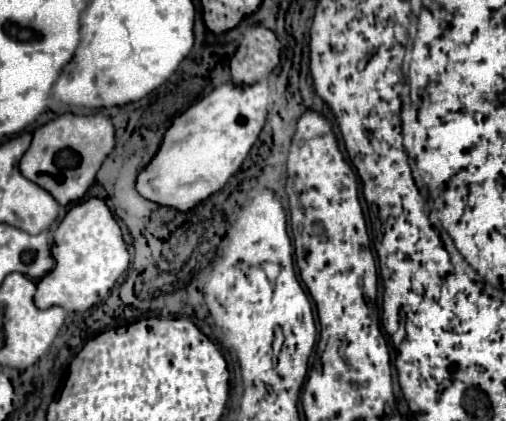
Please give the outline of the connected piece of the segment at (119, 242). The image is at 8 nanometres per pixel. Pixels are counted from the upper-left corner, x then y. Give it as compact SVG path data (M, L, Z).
M97 197L76 204L64 216L54 232L52 256L56 266L38 282L34 302L38 308L62 306L68 312L82 312L104 300L130 264L130 254L120 226L104 200Z

